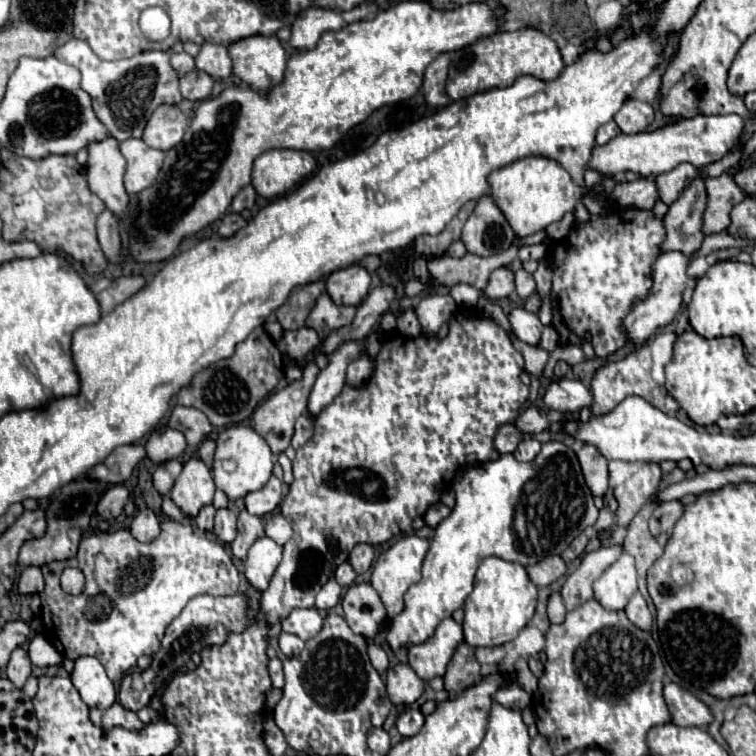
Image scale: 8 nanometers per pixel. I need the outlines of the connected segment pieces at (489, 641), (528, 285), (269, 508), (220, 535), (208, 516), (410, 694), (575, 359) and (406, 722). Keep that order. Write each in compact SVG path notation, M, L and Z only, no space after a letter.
M487 557L479 565L475 575L475 587L463 605L465 643L469 643L471 647L505 645L513 641L523 627L527 627L527 623L535 615L535 609L537 587L531 583L525 567L499 557Z
M517 271L515 273L515 289L517 289L517 295L521 299L527 299L533 291L535 291L535 281L533 281L533 275L527 273L527 271Z
M271 477L263 489L245 495L245 507L251 515L263 517L267 513L273 513L279 507L281 497L283 497L281 481L277 477Z
M217 509L215 515L215 535L219 541L231 543L237 535L237 515L231 509Z
M205 505L199 515L195 517L195 523L199 525L199 529L211 533L213 531L213 515L215 515L215 507L213 505Z
M395 665L387 671L387 695L393 705L411 705L423 695L425 683L409 665Z
M557 347L555 351L550 354L550 358L543 370L543 376L552 379L553 378L553 370L557 361L563 359L563 361L567 361L569 365L577 365L577 363L581 363L583 361L583 351L581 351L581 347Z
M409 707L399 715L397 731L403 737L413 737L423 729L423 723L425 723L425 715L419 711L419 707Z

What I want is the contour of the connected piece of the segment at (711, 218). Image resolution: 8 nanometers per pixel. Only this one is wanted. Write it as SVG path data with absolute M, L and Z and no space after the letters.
M731 173L707 179L709 205L705 209L705 233L719 233L731 225L731 209L741 203L747 193L735 183Z

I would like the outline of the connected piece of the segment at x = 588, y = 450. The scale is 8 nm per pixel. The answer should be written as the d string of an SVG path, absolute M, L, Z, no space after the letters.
M587 443L577 451L577 459L581 463L581 471L591 493L595 497L601 497L609 487L607 459L601 455L601 451L595 445L587 445Z

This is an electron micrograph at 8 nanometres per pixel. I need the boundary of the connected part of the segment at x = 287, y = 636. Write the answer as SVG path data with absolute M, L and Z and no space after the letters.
M281 633L279 635L279 647L283 651L283 655L287 657L297 657L297 653L301 653L301 649L305 647L305 641L297 635L291 633Z

